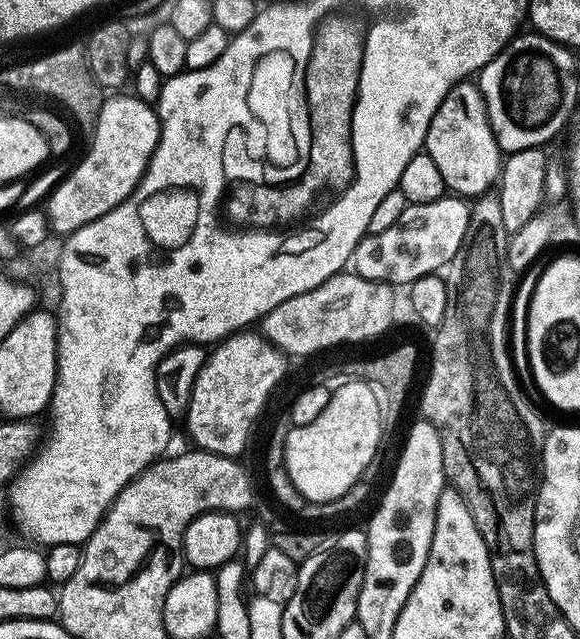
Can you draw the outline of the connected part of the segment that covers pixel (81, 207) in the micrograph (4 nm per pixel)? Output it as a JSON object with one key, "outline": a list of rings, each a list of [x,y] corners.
{"outline":[[[109,95],[104,98],[102,109],[99,111],[97,125],[89,142],[89,154],[70,171],[69,177],[65,177],[57,185],[57,190],[49,197],[47,212],[49,214],[49,227],[54,234],[68,235],[74,233],[79,227],[107,215],[119,203],[123,203],[135,191],[135,187],[141,182],[141,176],[145,174],[145,168],[149,166],[151,155],[159,143],[161,134],[161,120],[157,118],[157,110],[148,101],[141,101],[136,95],[129,97],[117,97],[121,95]]]}

